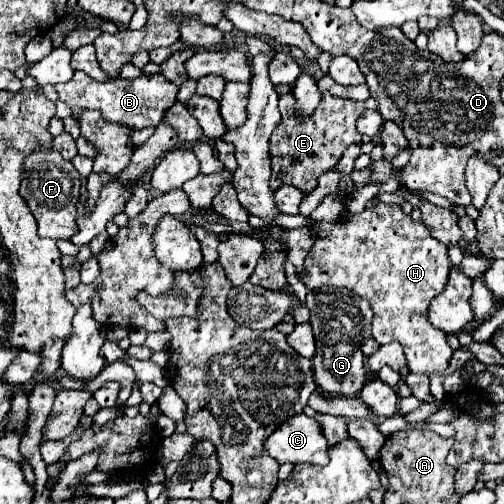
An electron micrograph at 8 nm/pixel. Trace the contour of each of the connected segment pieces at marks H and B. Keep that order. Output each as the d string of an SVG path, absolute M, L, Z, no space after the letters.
M369 201L365 209L357 215L341 219L343 223L335 223L331 231L325 233L325 237L317 237L311 251L305 257L303 263L303 275L301 281L307 285L307 289L315 291L323 285L331 287L345 287L359 297L365 297L373 311L373 339L383 345L393 341L399 341L405 349L407 365L411 373L435 373L445 371L449 367L449 359L453 355L453 349L447 345L447 335L441 329L435 329L427 319L429 303L435 295L439 295L447 281L449 281L449 269L451 261L447 255L447 247L441 241L435 241L431 237L429 229L421 221L413 221L409 215L401 211L399 205L385 205L381 201Z
M79 71L73 73L73 79L69 83L55 85L55 89L59 93L59 99L71 107L75 119L79 119L79 115L85 109L97 109L101 111L105 121L127 125L129 129L135 129L135 131L159 125L165 109L169 109L177 101L177 91L179 91L179 87L167 81L163 75L141 75L137 79L119 77L119 79L99 83Z

